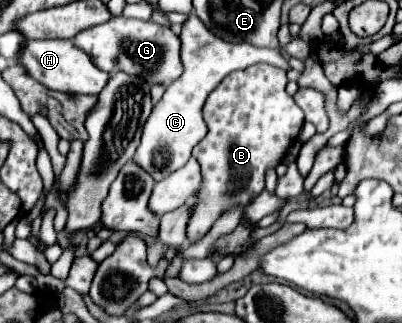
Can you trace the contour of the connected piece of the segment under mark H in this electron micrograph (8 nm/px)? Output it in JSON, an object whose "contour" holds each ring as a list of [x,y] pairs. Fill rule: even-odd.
{"contour":[[[26,40],[18,54],[18,64],[24,66],[26,74],[50,90],[60,90],[68,94],[98,94],[106,86],[106,72],[98,70],[82,50],[74,50],[68,40]]]}

